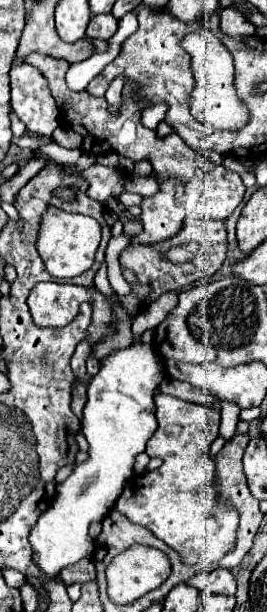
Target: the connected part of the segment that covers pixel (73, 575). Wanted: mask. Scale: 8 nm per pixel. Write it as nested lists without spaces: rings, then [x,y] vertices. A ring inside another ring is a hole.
[[[87,555],[79,563],[73,563],[73,565],[65,567],[59,573],[59,579],[65,585],[73,585],[73,583],[81,583],[83,585],[87,581],[93,581],[95,579],[95,563],[93,563],[93,557]]]

